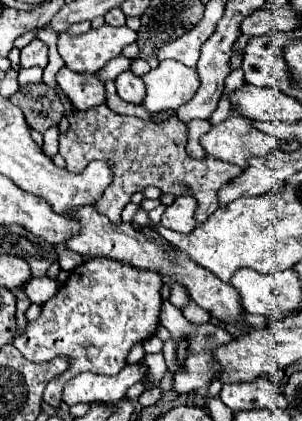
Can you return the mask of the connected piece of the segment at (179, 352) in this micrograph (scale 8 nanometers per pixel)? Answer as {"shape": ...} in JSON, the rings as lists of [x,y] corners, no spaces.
{"shape":[[[163,301],[163,311],[161,311],[161,325],[169,329],[171,339],[165,343],[163,347],[163,355],[167,361],[167,367],[173,375],[173,387],[179,395],[187,395],[191,391],[197,391],[201,387],[209,387],[209,383],[221,373],[221,365],[215,359],[215,351],[225,345],[231,343],[235,337],[213,323],[203,323],[203,325],[191,325],[183,313],[173,307],[169,301]]]}

